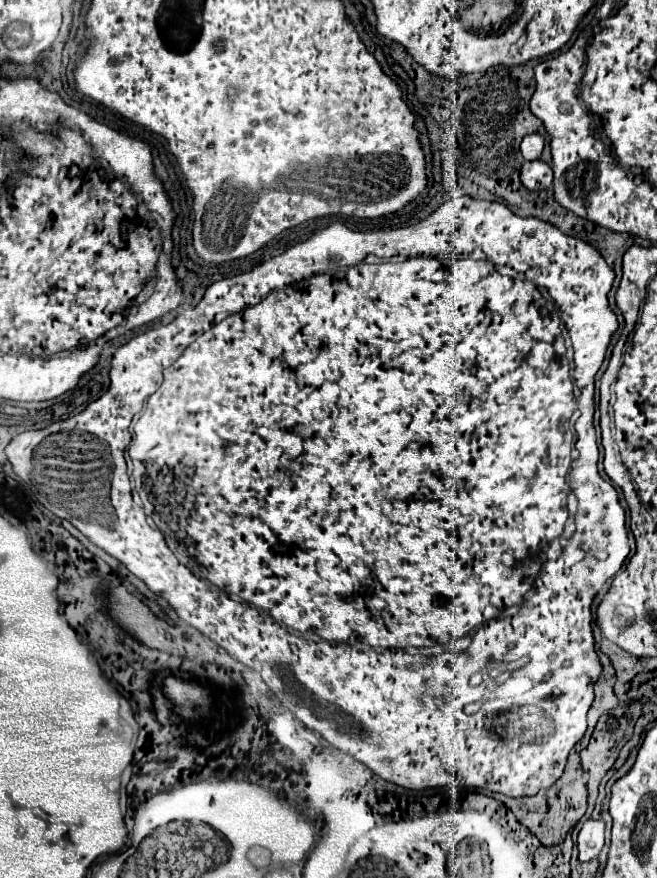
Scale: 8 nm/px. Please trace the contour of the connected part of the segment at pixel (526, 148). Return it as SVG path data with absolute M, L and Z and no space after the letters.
M539 133L525 135L523 141L521 141L521 155L523 155L527 161L539 159L541 153L543 153L543 147L545 147L545 137L543 137L543 135L539 135Z

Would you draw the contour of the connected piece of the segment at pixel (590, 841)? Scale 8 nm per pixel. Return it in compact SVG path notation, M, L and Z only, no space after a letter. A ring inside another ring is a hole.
M587 819L577 837L579 861L591 861L599 855L605 843L605 823L601 819Z

